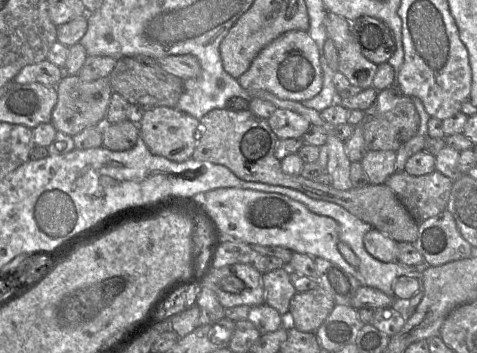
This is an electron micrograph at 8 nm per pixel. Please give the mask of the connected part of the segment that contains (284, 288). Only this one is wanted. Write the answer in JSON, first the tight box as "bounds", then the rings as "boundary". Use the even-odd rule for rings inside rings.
{"bounds":[262,267,297,319],"boundary":[[[283,267],[262,274],[262,286],[265,303],[288,319],[290,301],[297,292],[290,281],[289,269]]]}

